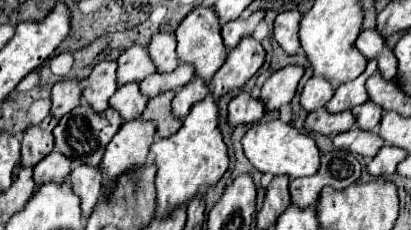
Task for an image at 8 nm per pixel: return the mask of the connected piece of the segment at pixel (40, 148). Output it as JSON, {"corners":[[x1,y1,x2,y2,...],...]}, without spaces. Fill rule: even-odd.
{"corners":[[47,116,39,126,31,126,25,130,23,142,21,142,21,164,19,166,35,166,43,156,51,154,53,150,53,128,57,126,57,120]]}

